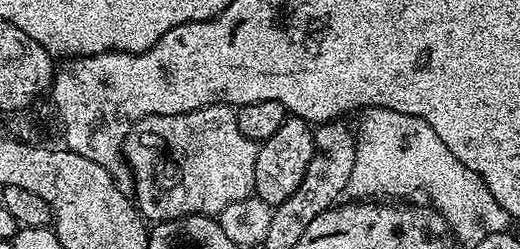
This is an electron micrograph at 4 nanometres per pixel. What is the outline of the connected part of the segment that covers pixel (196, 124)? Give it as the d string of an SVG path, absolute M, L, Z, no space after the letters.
M215 103L180 115L147 115L129 127L124 143L122 139L122 155L132 171L136 207L151 221L181 219L183 215L216 217L226 205L249 198L258 147L238 129L236 112L229 104Z

